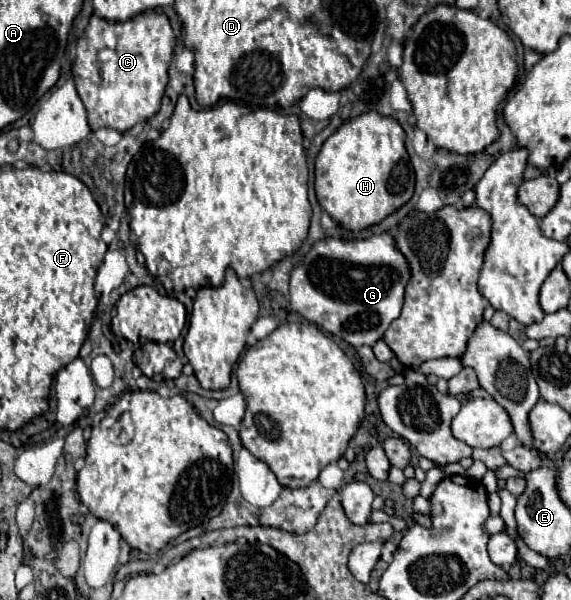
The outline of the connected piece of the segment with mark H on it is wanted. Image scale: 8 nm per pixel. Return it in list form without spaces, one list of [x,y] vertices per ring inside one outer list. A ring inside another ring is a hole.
[[[376,110],[364,112],[344,122],[320,148],[316,156],[316,196],[320,206],[346,230],[362,230],[380,222],[414,194],[414,168],[404,146],[406,132],[398,120],[378,114]]]

